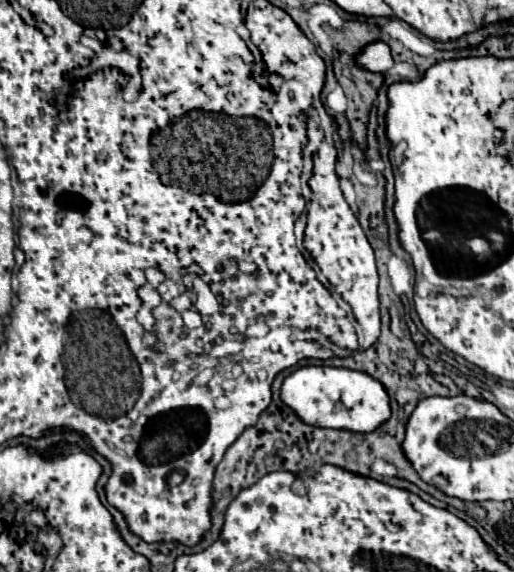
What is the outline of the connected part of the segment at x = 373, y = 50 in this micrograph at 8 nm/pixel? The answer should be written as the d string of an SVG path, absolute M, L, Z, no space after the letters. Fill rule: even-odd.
M373 41L367 43L357 55L355 55L355 63L359 67L363 67L365 71L371 73L385 73L393 67L393 57L391 57L391 49L387 43L383 41Z

